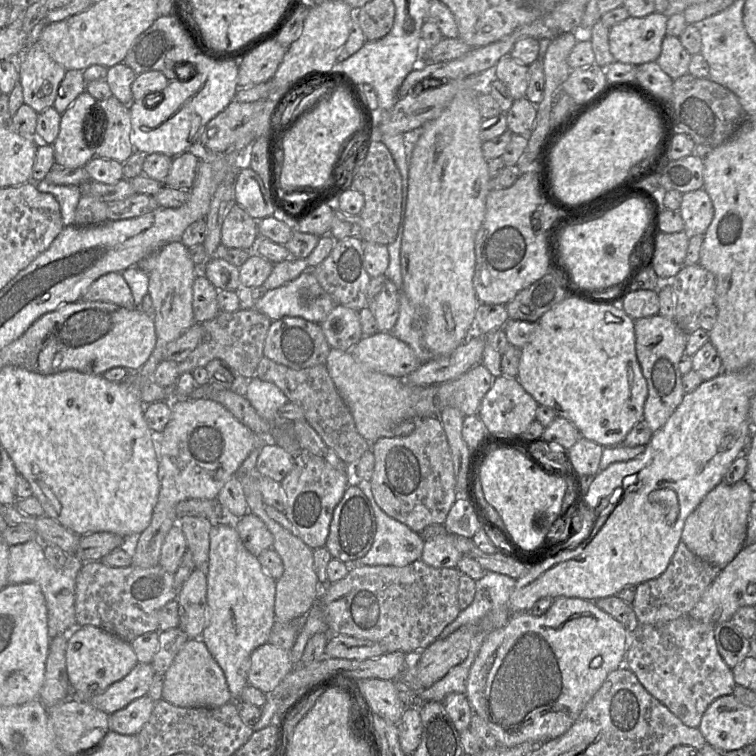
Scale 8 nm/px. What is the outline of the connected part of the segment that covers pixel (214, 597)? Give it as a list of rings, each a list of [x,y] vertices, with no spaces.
[[[216,524],[210,530],[207,576],[207,625],[200,639],[224,672],[232,701],[240,700],[240,695],[247,682],[249,660],[252,652],[268,643],[271,628],[275,622],[274,604],[276,580],[267,574],[258,558],[243,545],[234,525]]]

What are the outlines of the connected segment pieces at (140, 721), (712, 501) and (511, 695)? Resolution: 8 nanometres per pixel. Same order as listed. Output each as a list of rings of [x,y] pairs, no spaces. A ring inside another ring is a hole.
[[[144,695],[126,707],[109,715],[109,731],[121,735],[136,735],[148,721],[155,702]]]
[[[744,479],[734,484],[720,482],[685,520],[681,541],[701,559],[724,568],[745,545],[748,516],[754,495]]]
[[[558,597],[553,600],[551,607],[543,615],[533,616],[529,612],[512,613],[504,627],[487,635],[471,666],[465,694],[473,713],[484,719],[495,736],[498,746],[513,747],[526,741],[543,743],[552,740],[563,735],[573,725],[607,676],[625,664],[628,638],[629,634],[623,625],[607,612],[601,610],[595,602],[581,598]]]

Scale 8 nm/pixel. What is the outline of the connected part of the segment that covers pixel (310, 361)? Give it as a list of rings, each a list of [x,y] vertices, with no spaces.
[[[283,317],[277,321],[272,321],[266,336],[263,355],[289,368],[304,369],[326,364],[330,350],[331,347],[320,324],[301,317]]]

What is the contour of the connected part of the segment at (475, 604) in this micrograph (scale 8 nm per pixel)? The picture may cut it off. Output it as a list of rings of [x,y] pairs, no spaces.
[[[486,572],[476,581],[473,602],[448,624],[437,639],[444,639],[462,626],[477,624],[492,608],[507,605],[516,585],[516,580],[500,573]]]

